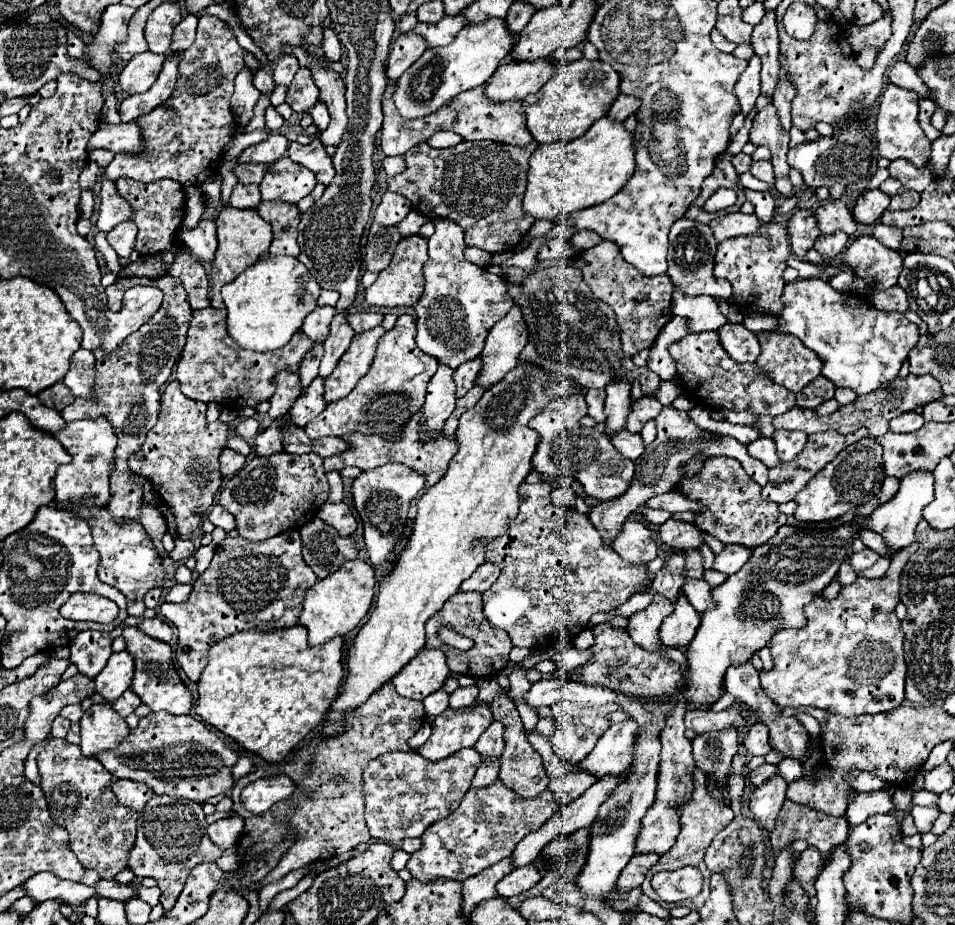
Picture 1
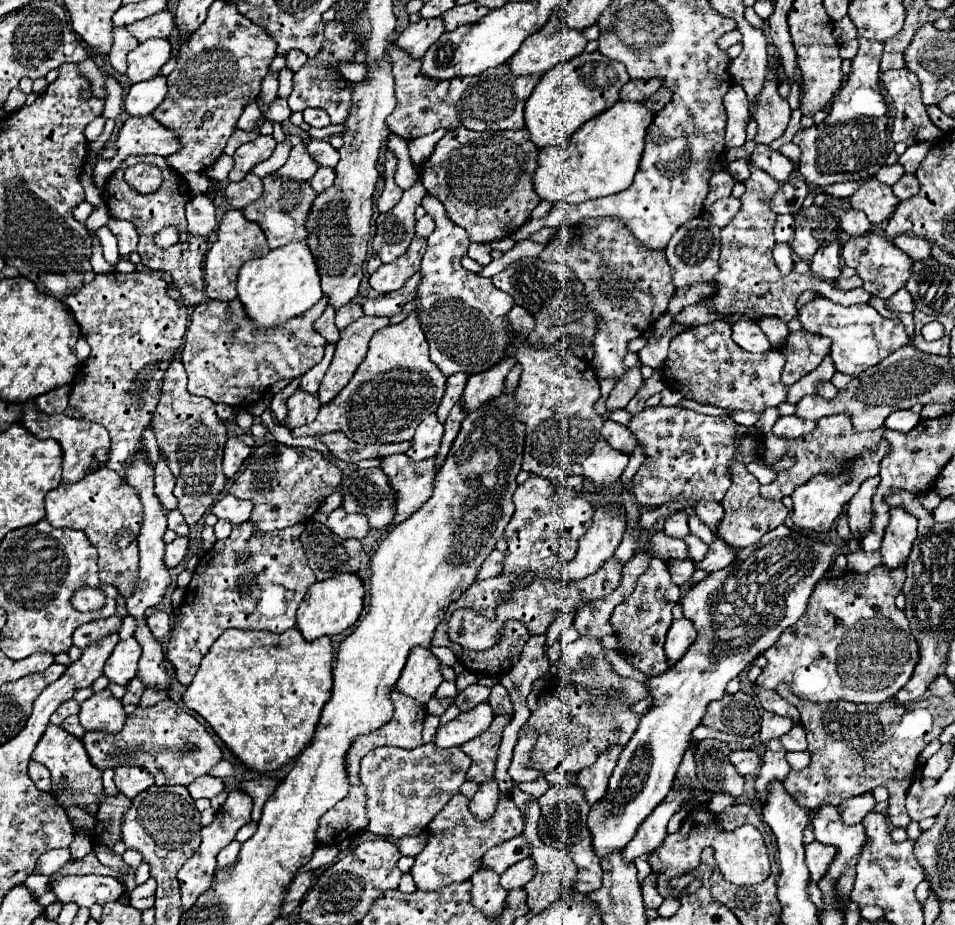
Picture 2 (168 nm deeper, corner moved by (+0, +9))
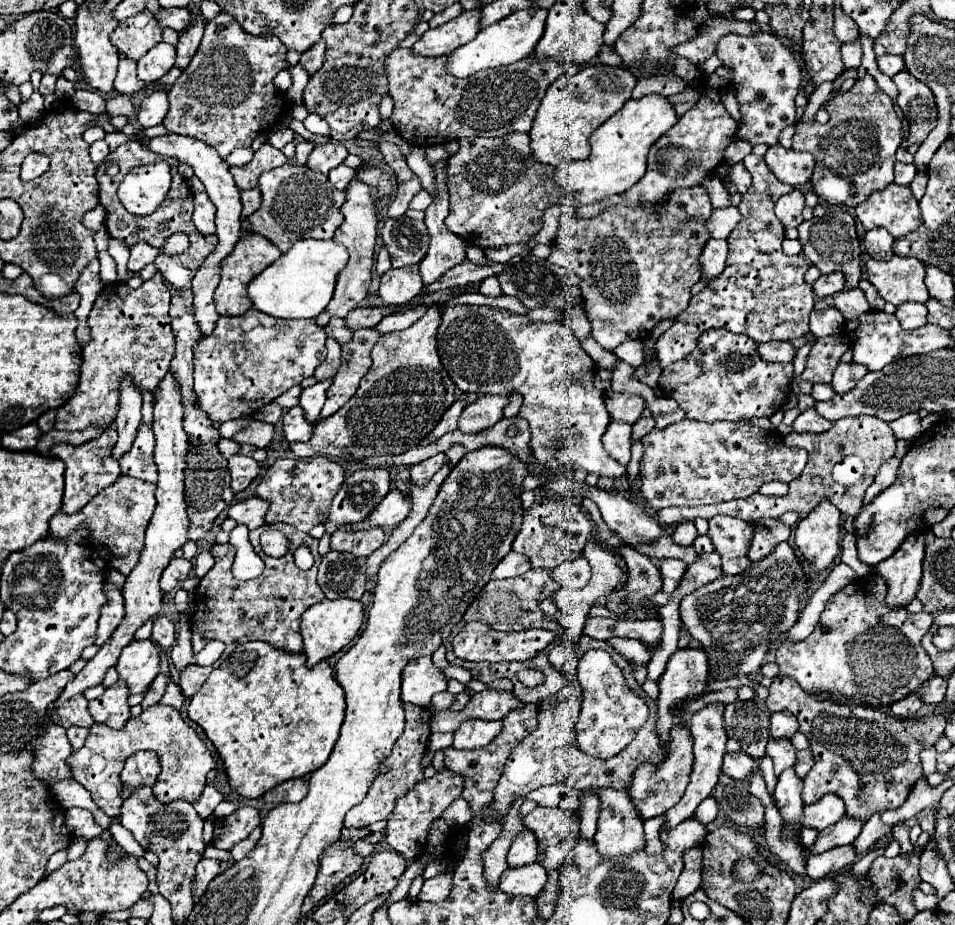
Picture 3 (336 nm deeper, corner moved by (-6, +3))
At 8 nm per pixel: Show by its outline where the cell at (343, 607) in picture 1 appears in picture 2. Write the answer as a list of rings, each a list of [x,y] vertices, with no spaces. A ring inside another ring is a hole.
[[[344,573],[340,577],[314,583],[308,589],[308,593],[306,593],[306,597],[296,613],[296,629],[306,637],[306,641],[314,641],[314,639],[324,637],[324,635],[332,637],[332,635],[346,631],[348,627],[352,627],[358,621],[362,609],[364,609],[362,581],[358,579],[358,575]]]

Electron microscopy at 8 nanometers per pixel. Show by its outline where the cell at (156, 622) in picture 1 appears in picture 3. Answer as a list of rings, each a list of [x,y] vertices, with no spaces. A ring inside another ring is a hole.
[[[158,615],[158,617],[154,619],[152,639],[154,639],[158,645],[170,649],[170,647],[174,645],[174,641],[176,641],[176,629],[174,629],[174,623],[172,623],[168,617]]]

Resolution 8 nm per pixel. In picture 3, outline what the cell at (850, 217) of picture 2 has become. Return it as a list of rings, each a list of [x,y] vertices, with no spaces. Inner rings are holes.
[[[878,227],[866,231],[862,239],[864,251],[874,259],[890,259],[894,255],[892,243],[894,243],[894,237],[886,229],[878,229]]]

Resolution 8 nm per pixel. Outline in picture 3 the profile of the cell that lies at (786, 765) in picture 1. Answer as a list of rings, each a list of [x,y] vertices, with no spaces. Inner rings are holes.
[[[808,749],[796,753],[796,765],[794,765],[794,769],[796,769],[798,777],[806,777],[806,773],[810,771],[812,765],[814,765],[814,759],[812,759],[812,755],[810,755]]]

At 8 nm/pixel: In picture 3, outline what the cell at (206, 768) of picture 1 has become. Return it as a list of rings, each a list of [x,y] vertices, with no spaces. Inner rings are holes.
[[[152,705],[152,707],[144,709],[138,717],[130,717],[128,723],[124,725],[124,729],[120,729],[120,731],[110,729],[100,723],[94,723],[90,727],[90,735],[86,737],[84,747],[70,755],[68,765],[72,769],[74,779],[92,793],[92,797],[94,797],[94,801],[98,801],[100,809],[110,817],[118,817],[123,803],[120,798],[122,761],[124,761],[124,757],[128,757],[136,751],[142,751],[142,749],[154,751],[160,759],[162,771],[156,779],[154,795],[158,795],[156,799],[160,799],[162,803],[168,803],[178,797],[194,803],[206,785],[208,771],[212,771],[216,767],[216,759],[208,751],[206,743],[182,719],[180,711],[174,707],[168,707],[168,705]]]

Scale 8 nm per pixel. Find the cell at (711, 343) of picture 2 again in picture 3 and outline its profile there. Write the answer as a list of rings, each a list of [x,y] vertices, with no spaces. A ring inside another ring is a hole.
[[[710,329],[700,335],[690,355],[668,365],[660,373],[658,387],[686,411],[688,419],[714,423],[770,417],[784,405],[792,377],[792,363],[768,363],[760,359],[754,339],[726,329]]]

